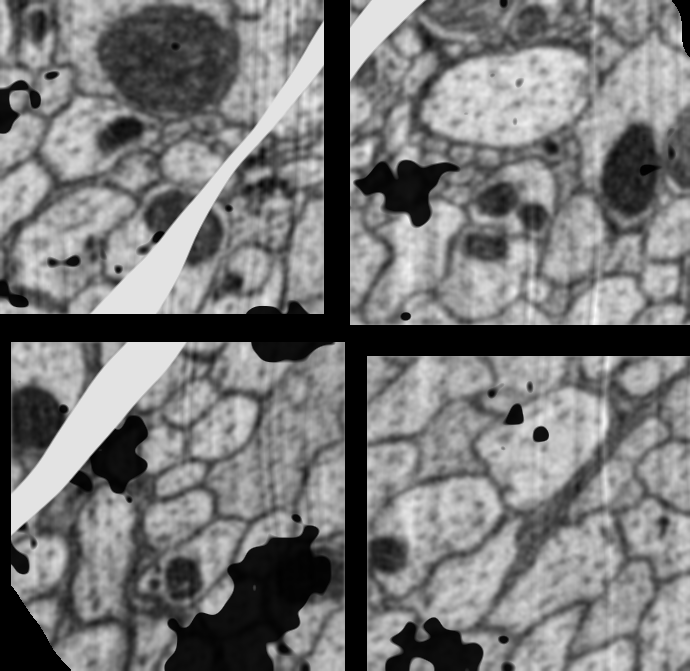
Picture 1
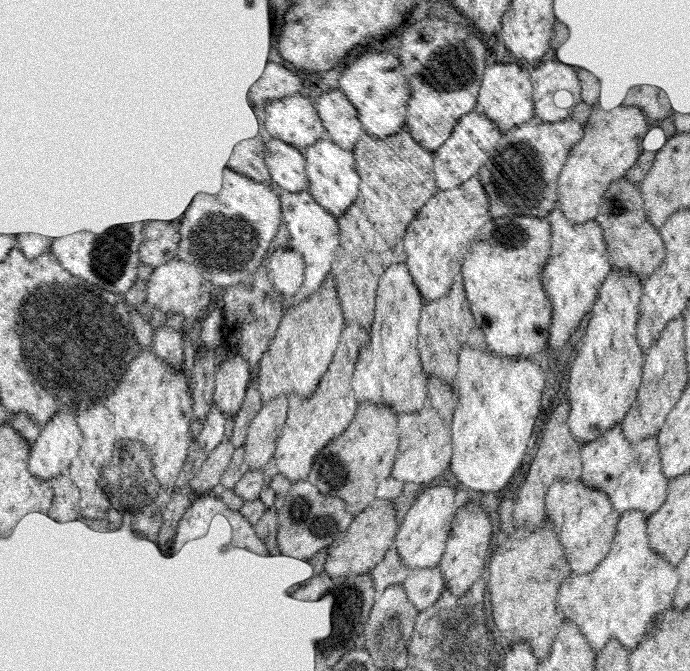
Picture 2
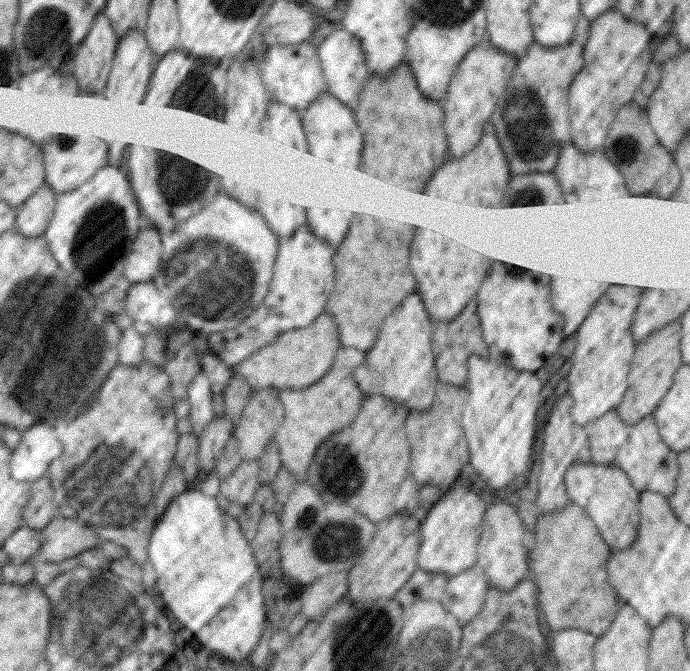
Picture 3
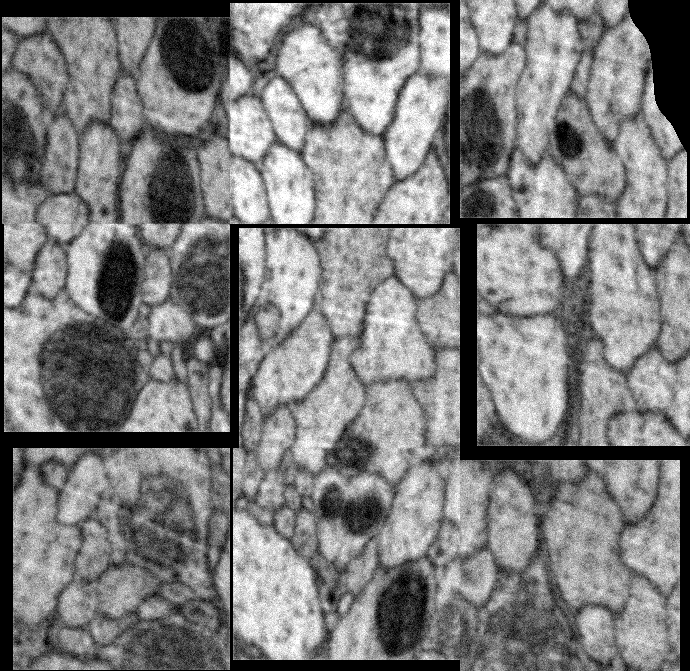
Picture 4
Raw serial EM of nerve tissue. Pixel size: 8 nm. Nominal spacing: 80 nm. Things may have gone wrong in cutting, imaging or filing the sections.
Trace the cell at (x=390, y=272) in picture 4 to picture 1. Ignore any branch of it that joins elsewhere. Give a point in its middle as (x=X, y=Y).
(x=261, y=479)

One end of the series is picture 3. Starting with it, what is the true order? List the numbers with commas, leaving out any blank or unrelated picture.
3, 4, 2, 1

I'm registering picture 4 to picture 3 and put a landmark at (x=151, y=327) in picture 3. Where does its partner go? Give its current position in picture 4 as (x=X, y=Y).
(x=170, y=336)

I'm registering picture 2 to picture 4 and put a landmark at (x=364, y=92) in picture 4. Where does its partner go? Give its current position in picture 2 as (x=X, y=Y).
(x=424, y=109)

